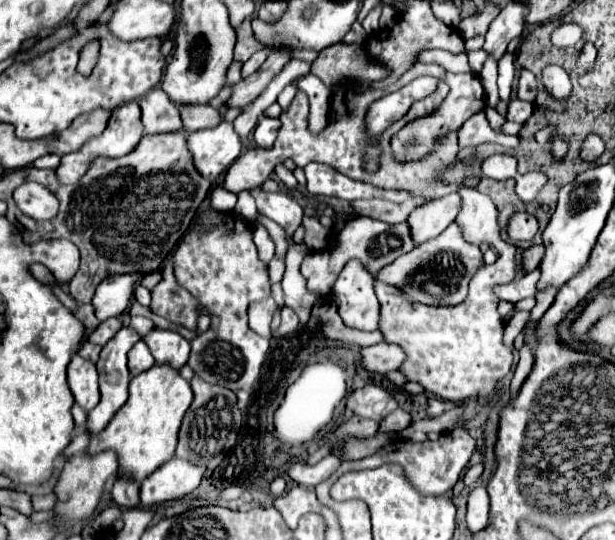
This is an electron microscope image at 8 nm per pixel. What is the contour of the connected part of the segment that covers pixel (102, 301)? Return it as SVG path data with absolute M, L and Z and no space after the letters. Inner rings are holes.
M124 273L124 275L110 275L106 277L94 293L92 305L96 309L96 317L100 321L106 321L110 317L118 317L128 307L130 295L134 291L136 273Z

